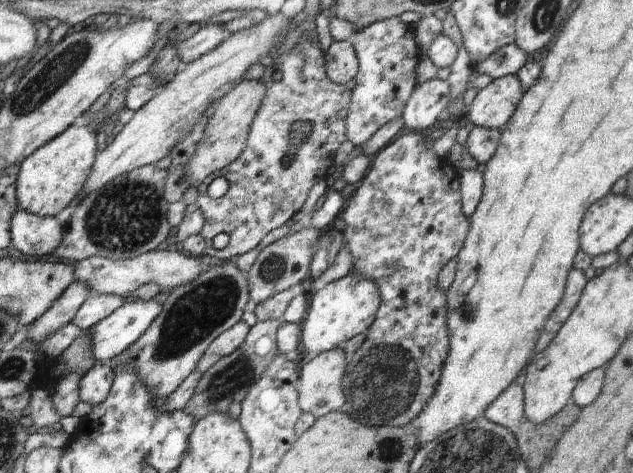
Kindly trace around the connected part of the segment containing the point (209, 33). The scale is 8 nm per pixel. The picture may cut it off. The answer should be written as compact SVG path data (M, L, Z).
M209 22L202 25L198 32L187 40L177 43L176 50L182 64L185 65L208 54L230 36L231 33L225 28L224 23Z

